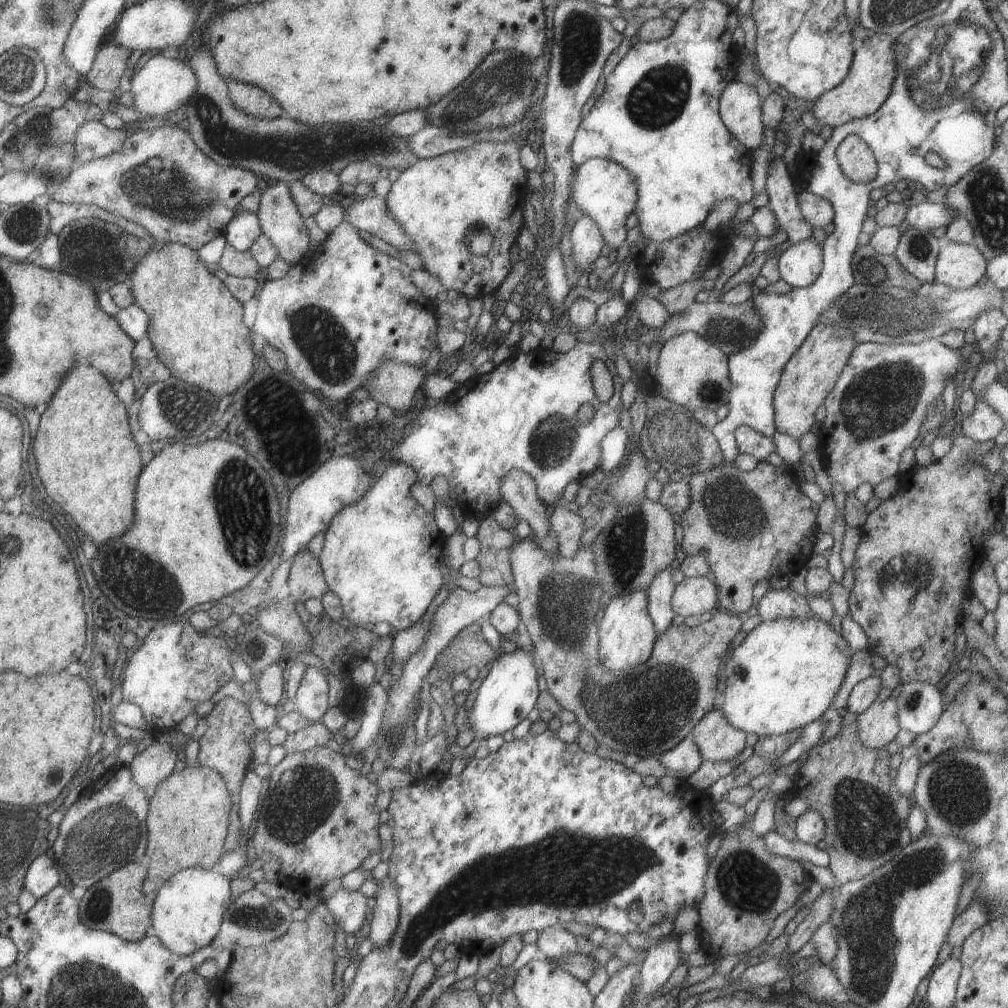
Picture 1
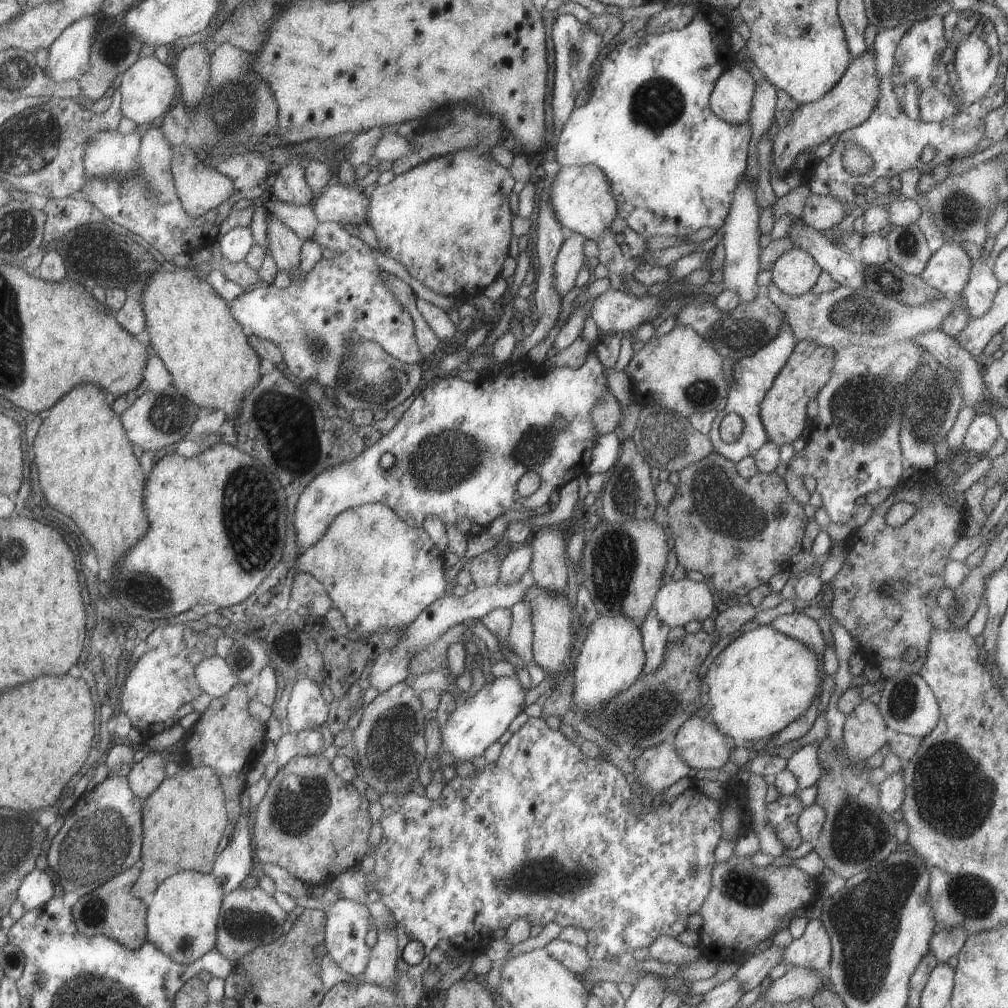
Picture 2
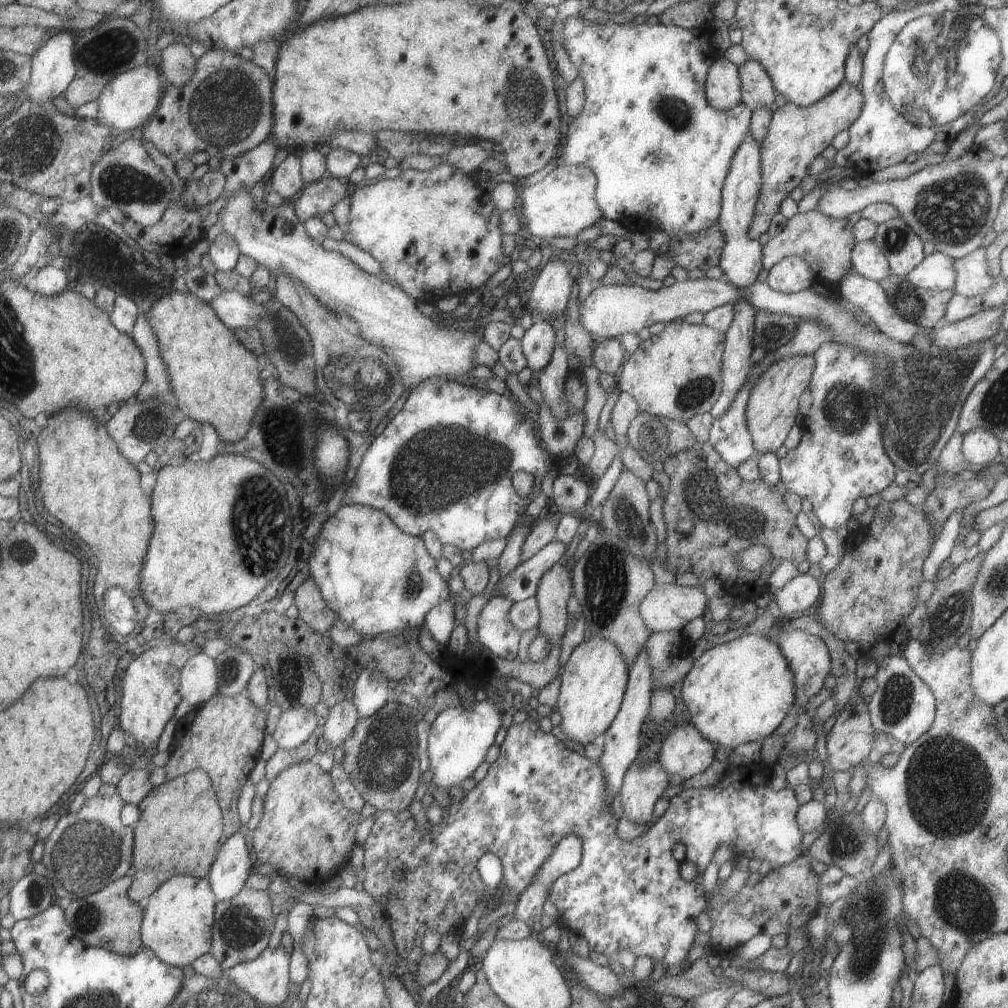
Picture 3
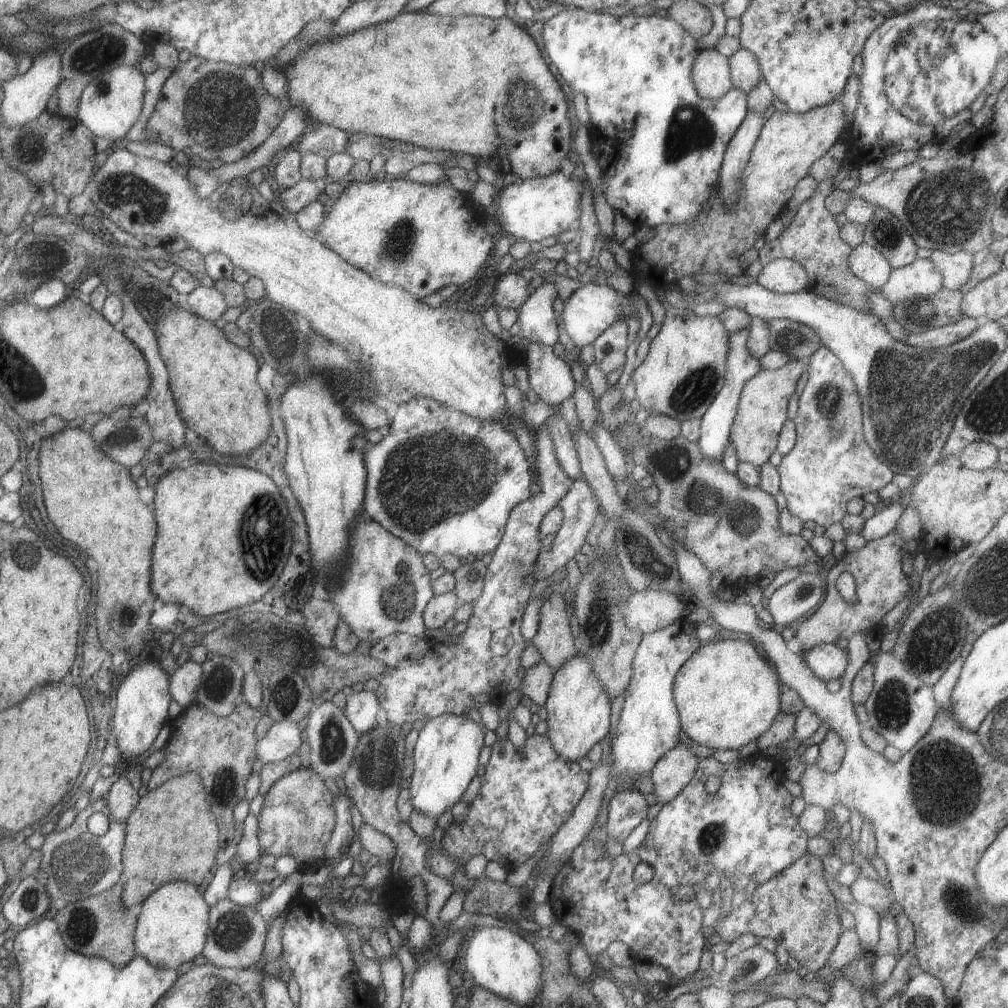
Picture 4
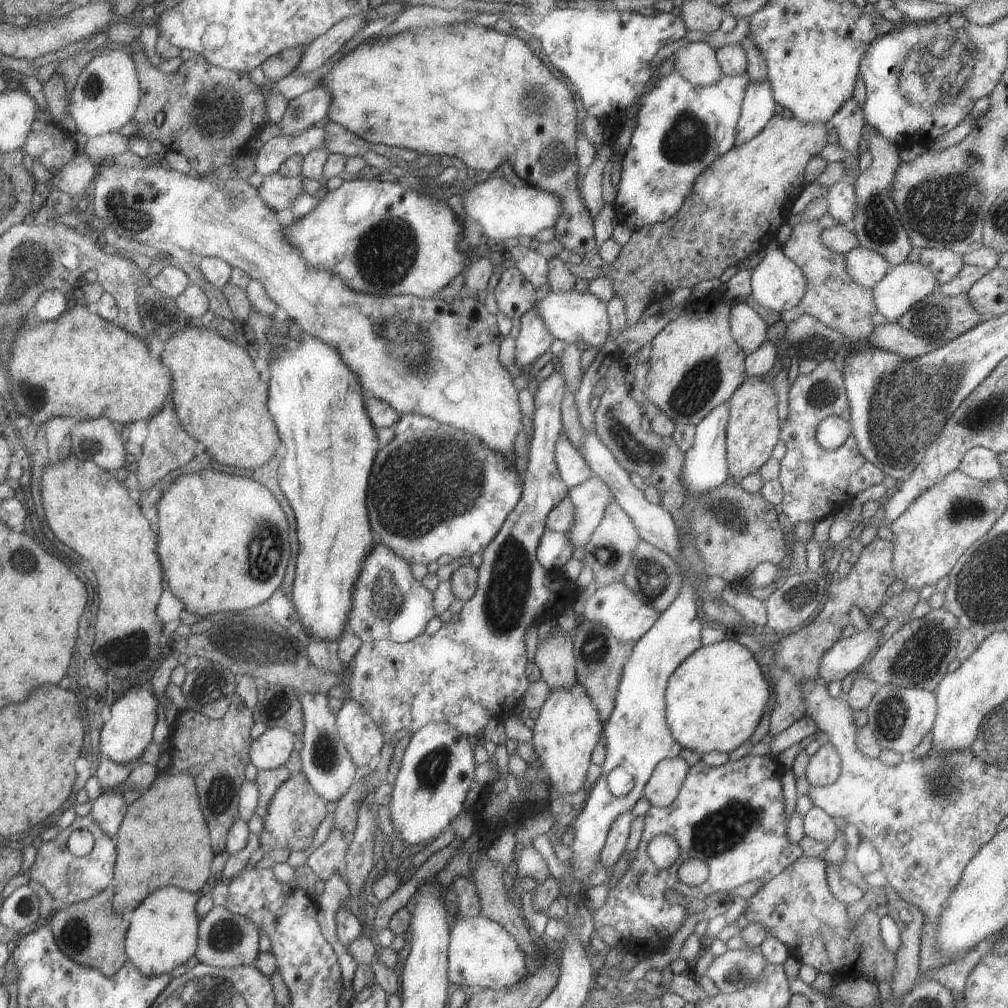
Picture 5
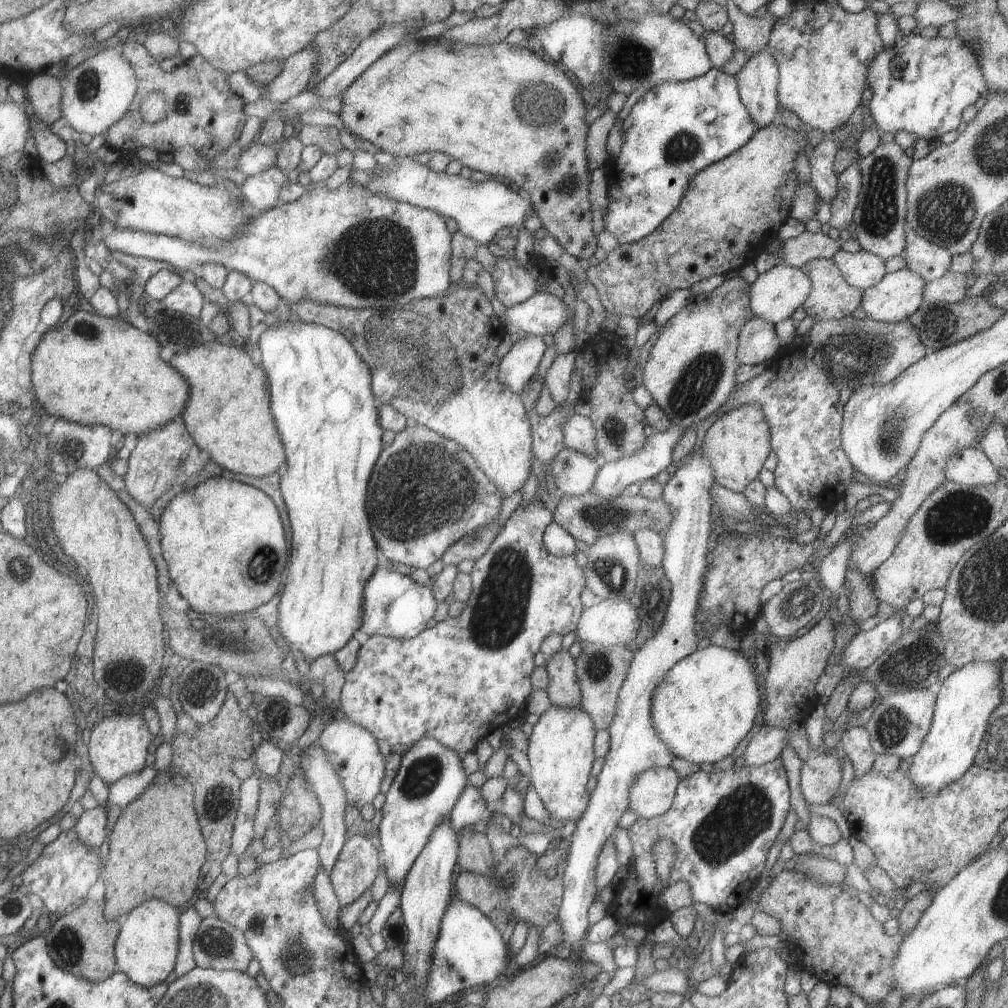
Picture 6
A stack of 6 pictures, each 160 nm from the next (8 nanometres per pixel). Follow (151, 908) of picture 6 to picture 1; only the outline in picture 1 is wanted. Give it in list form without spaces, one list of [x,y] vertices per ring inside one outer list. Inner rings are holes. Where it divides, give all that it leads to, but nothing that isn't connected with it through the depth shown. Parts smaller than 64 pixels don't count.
[[[201,867],[180,869],[159,888],[152,901],[150,933],[178,955],[188,955],[209,945],[222,923],[222,914],[231,902],[230,880],[222,874]]]

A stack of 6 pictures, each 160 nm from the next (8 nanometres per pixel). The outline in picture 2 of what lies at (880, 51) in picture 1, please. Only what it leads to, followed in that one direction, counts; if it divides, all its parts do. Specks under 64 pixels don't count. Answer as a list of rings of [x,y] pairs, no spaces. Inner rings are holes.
[[[871,49],[851,57],[845,72],[833,88],[829,89],[829,92],[826,92],[819,100],[799,105],[789,123],[777,129],[772,140],[772,164],[783,180],[790,169],[795,169],[796,158],[801,152],[811,151],[832,134],[839,134],[867,120],[879,94],[875,67],[874,52]]]

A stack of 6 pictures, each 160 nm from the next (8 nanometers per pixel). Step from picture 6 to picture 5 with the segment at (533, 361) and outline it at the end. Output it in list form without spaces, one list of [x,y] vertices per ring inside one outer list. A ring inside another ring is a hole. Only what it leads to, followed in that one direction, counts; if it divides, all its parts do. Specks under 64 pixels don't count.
[[[535,306],[524,312],[519,320],[518,335],[514,338],[514,358],[516,366],[524,368],[541,354],[549,351],[549,346],[555,339],[535,311]]]

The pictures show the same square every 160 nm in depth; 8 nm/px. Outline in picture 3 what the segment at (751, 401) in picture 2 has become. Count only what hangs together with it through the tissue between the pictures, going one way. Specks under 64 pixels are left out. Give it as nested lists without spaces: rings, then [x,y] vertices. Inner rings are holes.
[[[775,351],[764,353],[761,360],[753,365],[750,375],[746,378],[746,381],[741,384],[740,389],[737,390],[732,403],[729,403],[728,409],[725,410],[720,417],[712,419],[708,434],[709,444],[713,446],[717,454],[721,456],[726,464],[729,464],[729,466],[733,468],[737,468],[739,464],[745,462],[753,454],[756,454],[751,435],[746,427],[746,402],[760,374],[764,373],[776,361],[776,354],[774,352]]]

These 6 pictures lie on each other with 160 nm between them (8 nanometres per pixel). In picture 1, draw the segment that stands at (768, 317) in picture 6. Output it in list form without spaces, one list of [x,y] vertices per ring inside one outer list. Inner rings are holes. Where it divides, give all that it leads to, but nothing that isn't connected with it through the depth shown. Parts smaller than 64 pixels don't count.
[[[813,238],[790,244],[778,256],[778,274],[792,288],[810,285],[822,269],[822,246]]]

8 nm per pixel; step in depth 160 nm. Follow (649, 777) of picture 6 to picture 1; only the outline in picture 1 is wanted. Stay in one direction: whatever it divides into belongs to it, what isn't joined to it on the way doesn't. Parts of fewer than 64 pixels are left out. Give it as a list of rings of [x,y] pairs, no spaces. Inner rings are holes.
[[[717,707],[694,724],[691,736],[703,761],[735,759],[745,748],[745,733],[732,727]]]

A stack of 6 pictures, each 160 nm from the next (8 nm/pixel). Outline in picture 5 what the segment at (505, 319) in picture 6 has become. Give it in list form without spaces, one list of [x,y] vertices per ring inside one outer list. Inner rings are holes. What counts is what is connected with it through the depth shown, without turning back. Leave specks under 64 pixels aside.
[[[567,291],[545,295],[545,298],[536,301],[535,311],[543,319],[547,330],[554,339],[561,339],[565,343],[577,343],[578,340],[594,348],[601,346],[607,336],[608,316],[606,302],[598,299],[589,291]]]

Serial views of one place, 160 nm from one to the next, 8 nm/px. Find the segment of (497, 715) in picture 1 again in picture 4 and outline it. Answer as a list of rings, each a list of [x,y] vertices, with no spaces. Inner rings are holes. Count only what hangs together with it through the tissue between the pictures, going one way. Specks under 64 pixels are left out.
[[[443,713],[439,716],[424,722],[418,732],[418,739],[414,744],[412,754],[413,770],[409,780],[409,792],[411,796],[412,808],[416,808],[427,816],[436,818],[460,800],[461,794],[469,781],[475,776],[477,768],[477,756],[483,746],[484,726],[467,717],[467,715],[452,715]]]

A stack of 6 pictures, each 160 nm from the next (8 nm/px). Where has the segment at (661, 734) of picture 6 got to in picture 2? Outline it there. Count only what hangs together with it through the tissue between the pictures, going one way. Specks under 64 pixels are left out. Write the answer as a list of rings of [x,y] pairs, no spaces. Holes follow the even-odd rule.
[[[770,624],[759,625],[757,628],[745,632],[744,634],[737,634],[735,639],[730,640],[725,644],[721,644],[706,662],[702,672],[704,706],[709,709],[708,718],[710,718],[714,726],[717,727],[717,730],[721,731],[723,735],[730,736],[736,743],[740,743],[744,740],[756,742],[761,738],[769,739],[780,730],[783,730],[791,721],[799,718],[816,698],[818,691],[820,690],[821,680],[820,660],[813,651],[810,651],[809,647],[804,647],[803,643],[799,643],[794,638],[788,637],[786,634],[775,630]]]

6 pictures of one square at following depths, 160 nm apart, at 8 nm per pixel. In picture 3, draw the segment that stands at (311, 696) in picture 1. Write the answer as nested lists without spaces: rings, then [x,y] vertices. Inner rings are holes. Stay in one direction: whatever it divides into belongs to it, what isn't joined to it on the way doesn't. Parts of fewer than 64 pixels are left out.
[[[313,707],[286,708],[280,714],[272,738],[277,749],[289,750],[305,742],[316,727],[317,716]]]

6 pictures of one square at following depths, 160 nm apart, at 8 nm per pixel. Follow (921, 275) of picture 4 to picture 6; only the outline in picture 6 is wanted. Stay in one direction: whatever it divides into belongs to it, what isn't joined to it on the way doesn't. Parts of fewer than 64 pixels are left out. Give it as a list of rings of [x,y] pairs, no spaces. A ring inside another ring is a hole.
[[[907,268],[897,270],[892,274],[883,276],[877,284],[867,288],[862,292],[859,307],[862,308],[865,316],[873,321],[882,321],[885,323],[897,323],[909,319],[922,304],[923,286],[925,280],[921,276],[909,272]]]

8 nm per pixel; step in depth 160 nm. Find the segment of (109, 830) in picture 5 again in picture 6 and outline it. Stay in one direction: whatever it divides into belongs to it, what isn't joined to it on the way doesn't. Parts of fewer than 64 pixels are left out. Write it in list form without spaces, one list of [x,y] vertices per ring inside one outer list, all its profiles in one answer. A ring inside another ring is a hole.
[[[97,806],[92,810],[86,810],[79,817],[75,832],[79,840],[85,842],[89,848],[99,848],[107,840],[108,809],[107,806]]]

